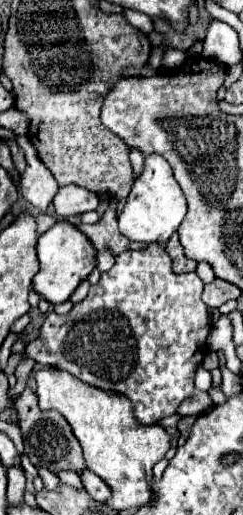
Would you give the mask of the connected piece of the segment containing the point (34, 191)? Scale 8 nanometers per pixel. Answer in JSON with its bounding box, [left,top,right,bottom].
[17,135,59,211]

